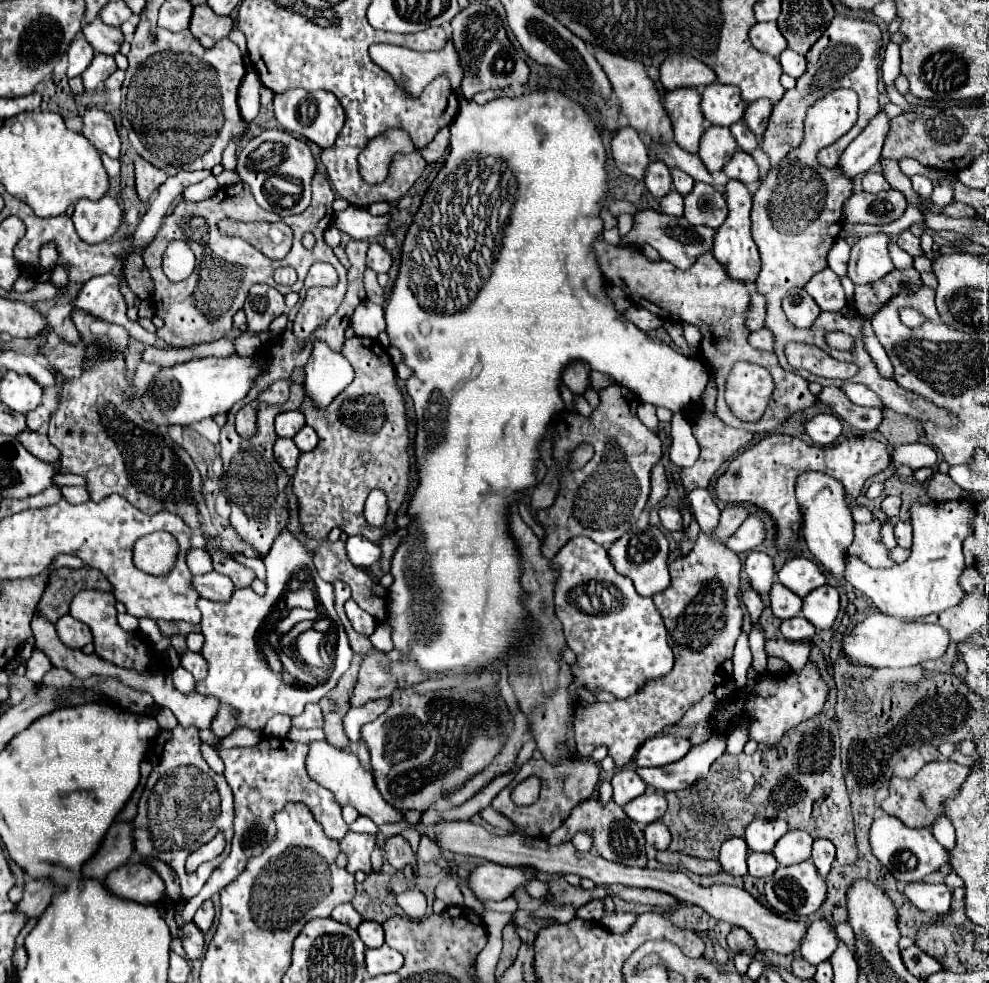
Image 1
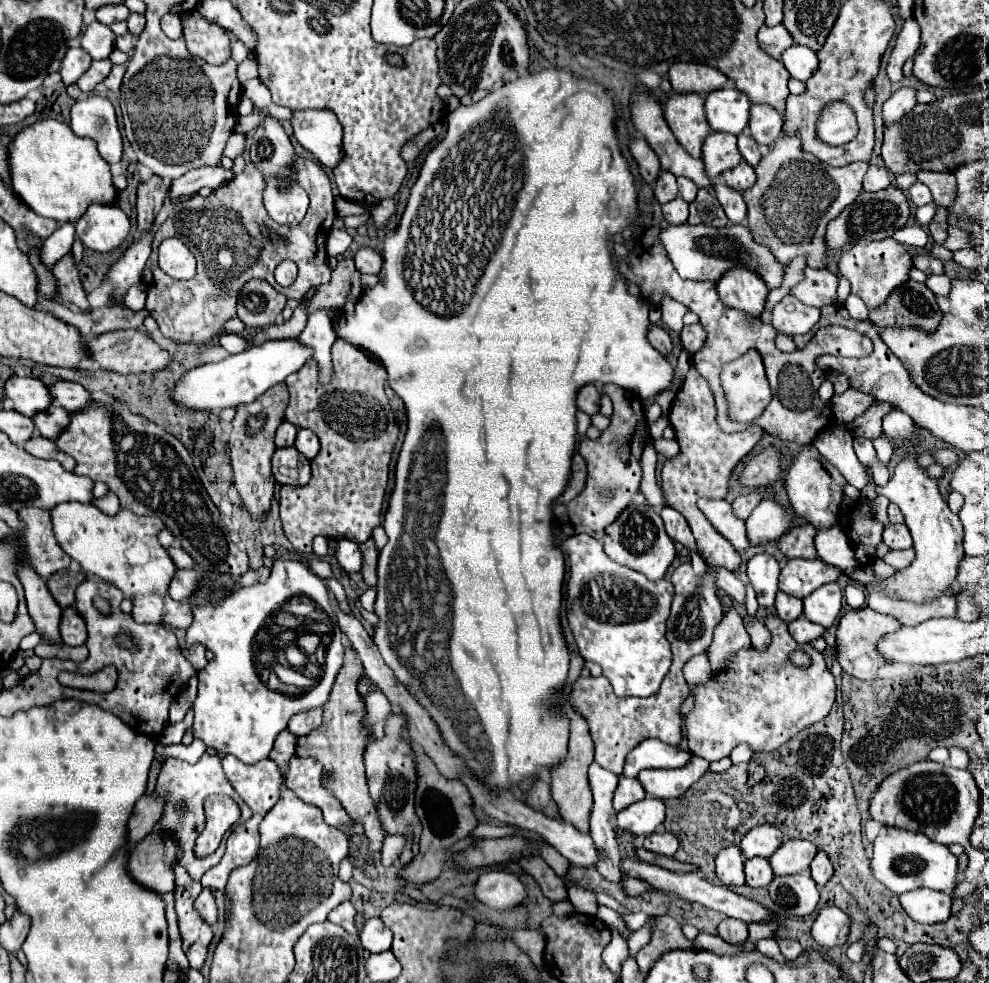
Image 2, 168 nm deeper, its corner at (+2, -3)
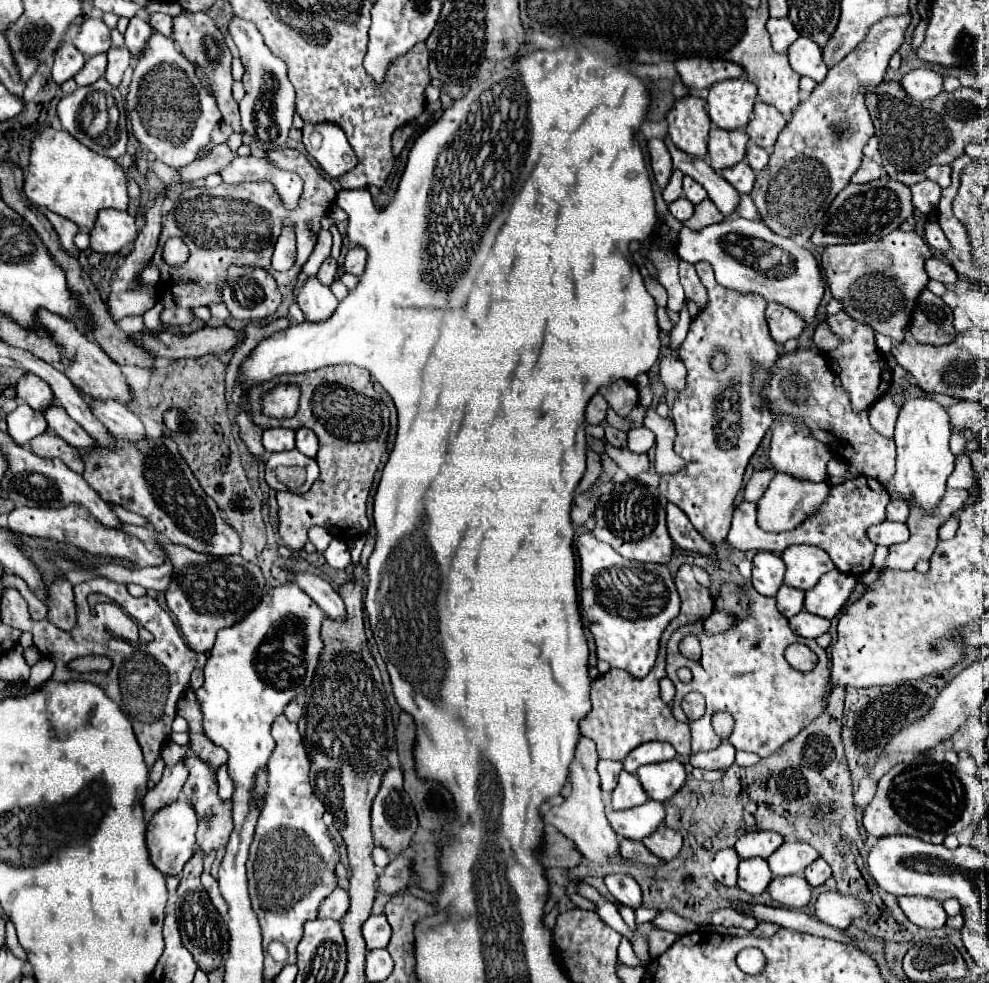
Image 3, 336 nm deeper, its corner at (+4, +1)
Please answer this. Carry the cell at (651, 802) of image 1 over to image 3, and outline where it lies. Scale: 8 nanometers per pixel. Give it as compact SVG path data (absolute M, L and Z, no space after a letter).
M648 800L646 804L628 810L612 810L608 812L608 822L618 836L642 840L664 822L664 804L658 800Z

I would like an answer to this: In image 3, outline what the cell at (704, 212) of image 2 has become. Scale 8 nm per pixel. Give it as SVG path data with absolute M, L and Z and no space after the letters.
M706 198L704 202L696 204L694 208L694 214L688 222L684 222L684 226L692 228L692 230L700 230L708 224L714 224L714 222L722 222L724 220L724 214L720 214L720 210L714 206L714 202L710 198Z

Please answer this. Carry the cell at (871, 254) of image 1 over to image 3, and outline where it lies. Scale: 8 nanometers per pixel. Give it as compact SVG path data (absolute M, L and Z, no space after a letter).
M894 230L876 242L870 240L824 248L822 270L832 296L844 302L844 312L848 312L854 320L870 324L876 332L890 336L896 344L898 340L904 340L908 312L912 312L916 296L928 284L924 262L930 256L932 252L920 234Z

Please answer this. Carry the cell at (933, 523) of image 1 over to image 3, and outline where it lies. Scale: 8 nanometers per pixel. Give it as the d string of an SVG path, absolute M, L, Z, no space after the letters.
M914 398L900 408L894 442L898 448L896 474L890 486L910 504L926 514L936 514L936 508L946 492L946 478L954 470L954 454L948 448L950 440L950 420L946 408L928 398Z

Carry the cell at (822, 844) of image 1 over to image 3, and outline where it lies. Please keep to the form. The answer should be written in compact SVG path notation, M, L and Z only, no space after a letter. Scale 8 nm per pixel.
M816 858L816 862L812 862L804 870L804 874L806 874L806 880L808 880L810 886L820 886L820 884L824 884L832 876L828 862L824 862L822 858Z

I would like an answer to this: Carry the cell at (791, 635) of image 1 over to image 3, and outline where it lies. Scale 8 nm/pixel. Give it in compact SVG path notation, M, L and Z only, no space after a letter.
M802 610L794 618L790 618L790 628L802 638L818 638L820 634L824 634L828 630L828 626L830 626L830 620L814 616L806 610Z

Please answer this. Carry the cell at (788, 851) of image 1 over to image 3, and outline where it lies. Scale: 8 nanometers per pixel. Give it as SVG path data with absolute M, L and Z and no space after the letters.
M784 842L770 858L770 870L776 876L788 876L804 872L806 866L810 866L820 854L806 842Z

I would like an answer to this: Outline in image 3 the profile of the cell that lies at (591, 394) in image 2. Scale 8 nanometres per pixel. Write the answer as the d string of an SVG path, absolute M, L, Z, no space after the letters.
M594 394L592 400L586 406L586 422L600 424L604 420L604 416L606 416L606 408L608 408L606 400L600 394Z

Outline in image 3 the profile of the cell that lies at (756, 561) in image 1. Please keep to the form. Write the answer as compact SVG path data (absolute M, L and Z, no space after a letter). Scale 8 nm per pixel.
M756 552L752 560L752 586L762 596L776 596L784 578L784 562L774 552Z

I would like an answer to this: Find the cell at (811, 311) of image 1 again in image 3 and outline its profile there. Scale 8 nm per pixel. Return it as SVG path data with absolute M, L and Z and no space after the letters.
M768 302L766 320L768 320L770 334L778 344L784 344L790 338L798 338L806 328L806 322L802 320L800 314L778 302Z

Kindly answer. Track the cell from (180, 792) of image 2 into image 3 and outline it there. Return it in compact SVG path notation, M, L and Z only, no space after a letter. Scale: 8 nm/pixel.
M190 754L184 760L184 766L188 768L188 780L182 788L182 794L186 800L194 806L196 816L198 816L198 832L196 832L196 846L208 856L210 852L216 852L220 848L226 848L228 838L234 830L232 822L232 800L222 800L218 796L218 782L216 782L216 770L212 768L210 762L204 762L196 754Z

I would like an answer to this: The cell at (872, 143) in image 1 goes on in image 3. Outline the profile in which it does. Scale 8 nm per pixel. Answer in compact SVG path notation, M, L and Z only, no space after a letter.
M926 68L912 70L902 78L902 88L914 100L934 98L942 92L942 74Z

